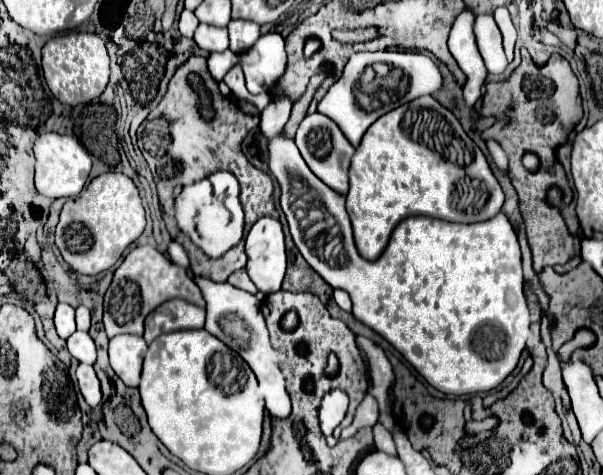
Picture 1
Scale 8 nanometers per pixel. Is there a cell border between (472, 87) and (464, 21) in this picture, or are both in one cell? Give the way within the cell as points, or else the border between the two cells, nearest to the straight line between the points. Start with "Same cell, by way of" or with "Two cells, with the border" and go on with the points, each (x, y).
Same cell, by way of (467, 54)

